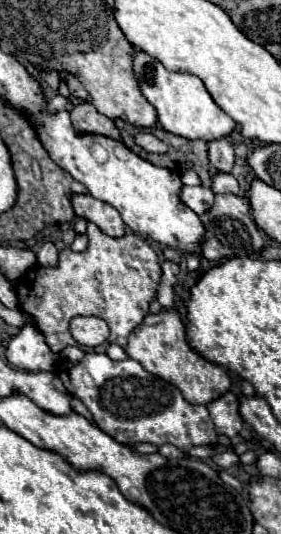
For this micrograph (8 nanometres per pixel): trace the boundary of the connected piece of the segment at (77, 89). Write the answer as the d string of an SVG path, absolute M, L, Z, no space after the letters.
M67 76L67 86L69 86L69 92L71 92L71 96L75 96L75 98L79 98L79 100L89 100L89 94L87 94L87 90L83 88L83 84L75 78L75 76Z

